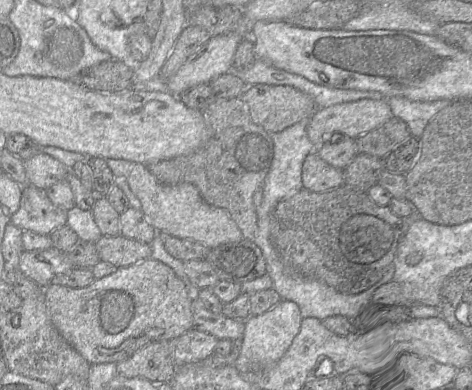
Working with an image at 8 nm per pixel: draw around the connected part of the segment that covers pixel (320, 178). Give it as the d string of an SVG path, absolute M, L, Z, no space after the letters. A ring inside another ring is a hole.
M311 152L302 165L303 188L321 193L344 186L343 169L335 168L317 153Z

